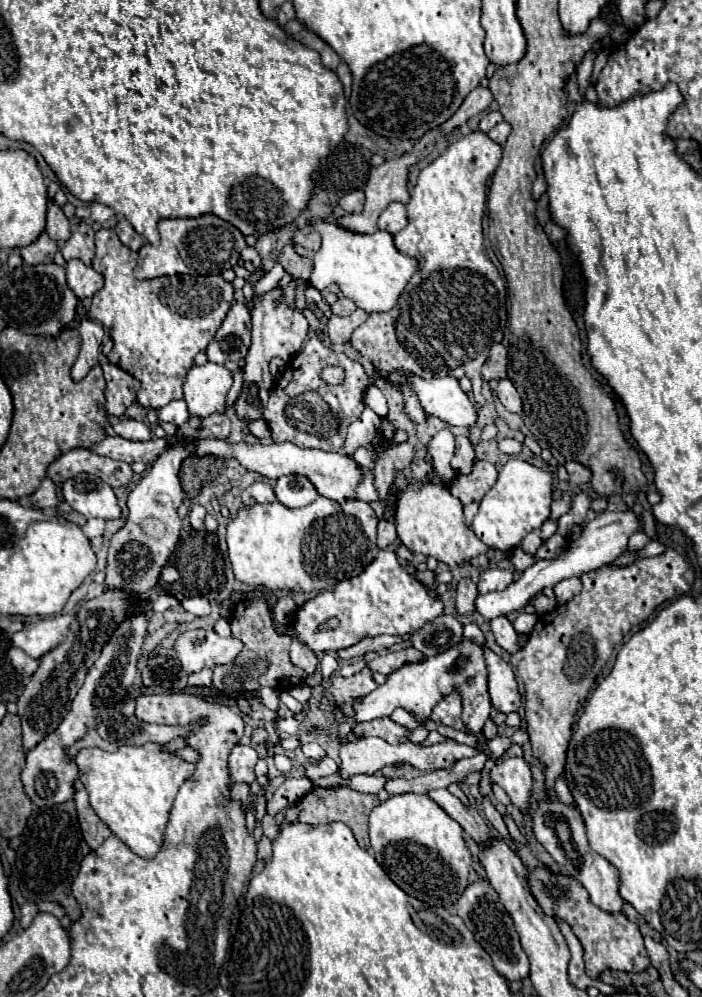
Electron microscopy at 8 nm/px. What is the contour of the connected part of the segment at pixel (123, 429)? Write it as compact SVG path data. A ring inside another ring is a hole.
M117 420L113 424L113 430L117 436L125 438L125 440L133 440L133 442L147 442L151 440L151 428L143 422L137 422L137 420Z

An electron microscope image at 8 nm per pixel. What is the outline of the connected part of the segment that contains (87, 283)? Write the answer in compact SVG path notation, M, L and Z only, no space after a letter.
M69 260L65 272L67 284L77 298L91 298L95 292L103 288L103 276L91 266L85 266L81 260Z

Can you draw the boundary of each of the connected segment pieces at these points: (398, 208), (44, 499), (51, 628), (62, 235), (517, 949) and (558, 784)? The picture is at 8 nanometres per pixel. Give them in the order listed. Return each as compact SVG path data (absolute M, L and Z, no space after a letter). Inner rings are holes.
M391 202L379 216L379 230L395 234L407 226L407 208L401 202Z
M43 478L41 486L31 494L31 504L39 510L49 510L57 506L57 492L55 492L55 484L49 478Z
M51 616L43 618L35 624L27 624L21 632L13 634L13 646L25 650L33 658L43 656L47 650L55 648L59 642L63 642L69 624L75 620L75 616Z
M49 202L45 232L47 232L47 234L53 238L53 240L67 240L67 238L71 236L69 228L71 228L71 224L69 224L69 220L65 218L63 210L61 210L57 204Z
M487 880L467 886L467 890L457 902L457 914L463 918L465 926L475 934L477 942L485 948L485 952L493 958L493 966L503 978L525 980L529 976L529 960L519 944L519 934L515 932L513 920L507 914L507 910L503 910L503 904L499 902L495 890L489 886Z
M562 777L556 779L554 787L557 797L559 800L561 800L561 802L575 806L575 802L571 796L570 790Z

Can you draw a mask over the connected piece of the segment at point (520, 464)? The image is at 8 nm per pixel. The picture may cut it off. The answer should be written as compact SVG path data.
M511 458L501 468L495 486L491 486L479 502L477 516L471 524L475 536L495 552L507 552L519 546L527 532L541 528L541 524L549 518L551 480L551 472L537 468L521 458Z

